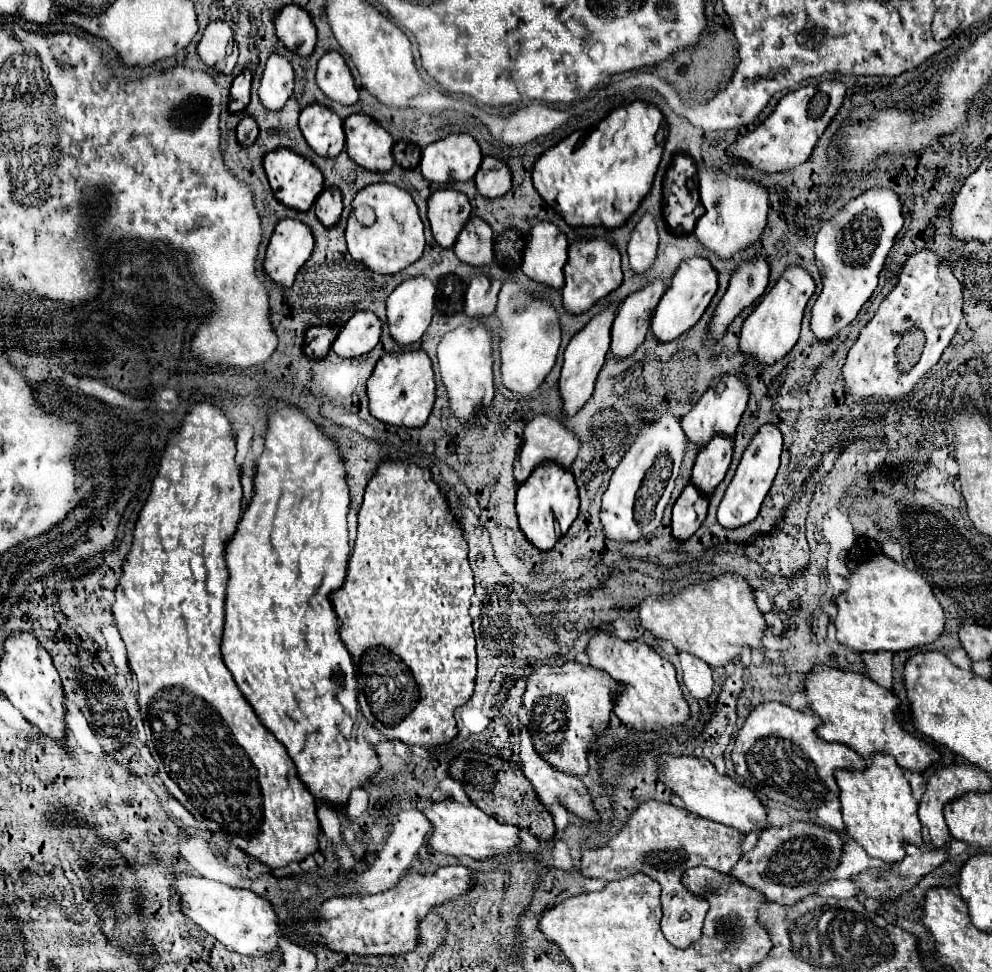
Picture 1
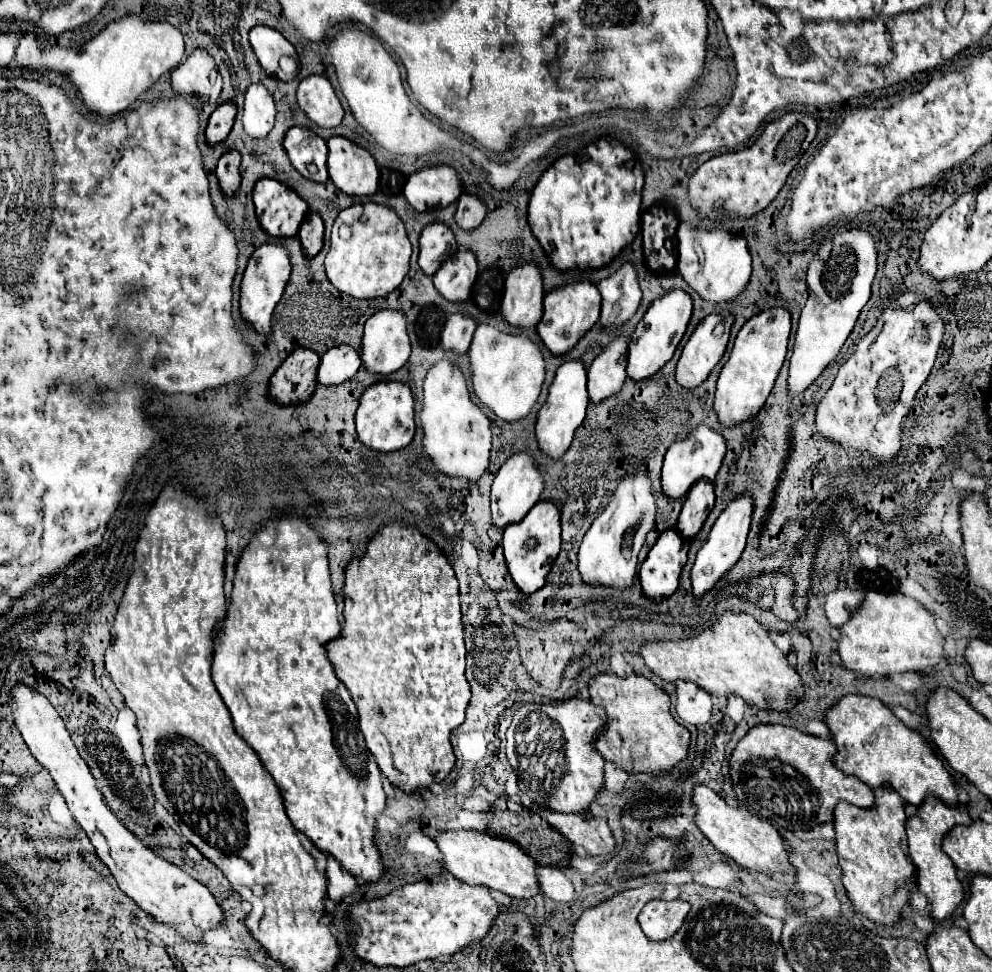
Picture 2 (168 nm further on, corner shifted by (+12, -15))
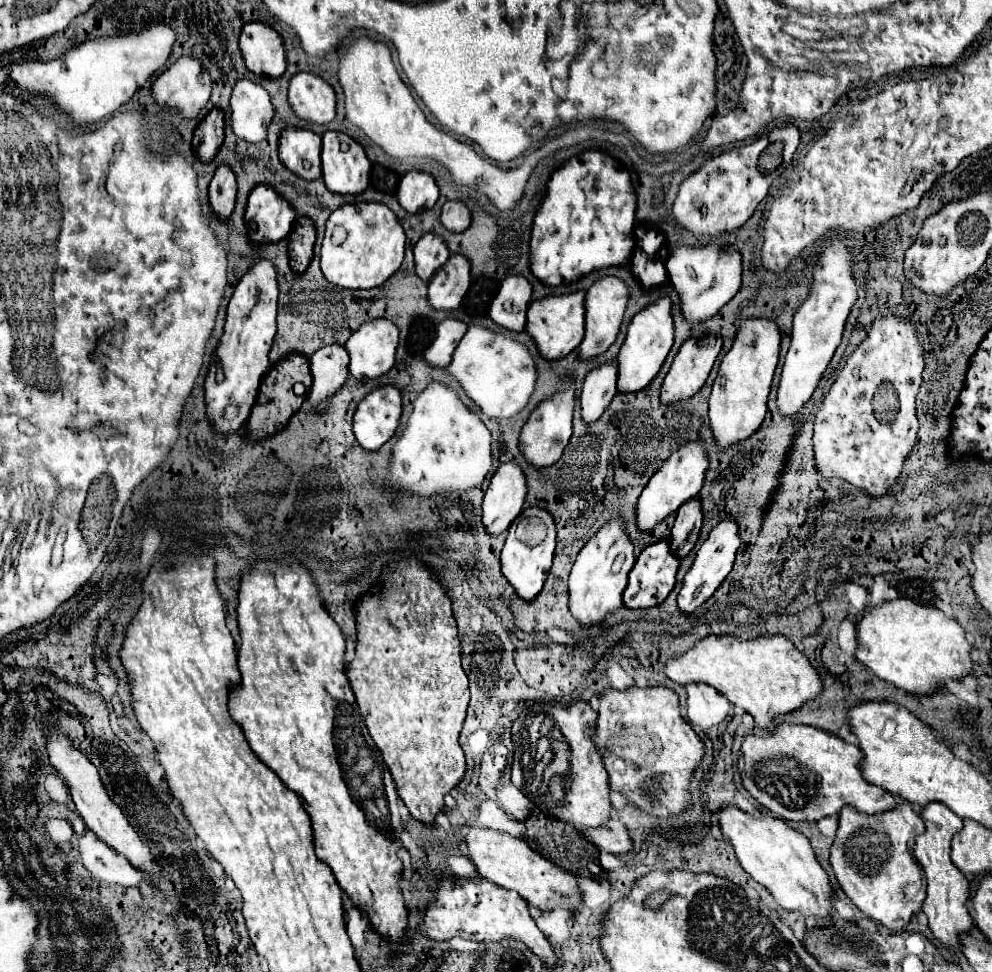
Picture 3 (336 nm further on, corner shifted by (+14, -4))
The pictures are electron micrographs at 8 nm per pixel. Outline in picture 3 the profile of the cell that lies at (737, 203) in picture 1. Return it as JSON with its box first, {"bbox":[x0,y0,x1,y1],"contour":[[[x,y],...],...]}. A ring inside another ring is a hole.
{"bbox":[667,246,741,322],"contour":[[[677,246],[667,260],[667,274],[681,298],[683,316],[701,322],[715,316],[741,288],[741,252],[733,246]]]}

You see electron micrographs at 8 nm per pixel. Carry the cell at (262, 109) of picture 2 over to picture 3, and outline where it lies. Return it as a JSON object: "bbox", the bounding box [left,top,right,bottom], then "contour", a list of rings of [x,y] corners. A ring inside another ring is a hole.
{"bbox":[231,80,273,142],"contour":[[[239,80],[231,96],[231,128],[247,142],[261,142],[273,118],[269,92],[251,80]]]}

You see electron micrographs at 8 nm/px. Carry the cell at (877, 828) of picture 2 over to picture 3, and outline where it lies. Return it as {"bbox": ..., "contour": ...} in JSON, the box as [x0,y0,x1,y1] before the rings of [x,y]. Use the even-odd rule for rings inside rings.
{"bbox":[831,800,925,932],"contour":[[[907,800],[899,802],[893,810],[887,812],[879,812],[879,814],[863,814],[859,810],[855,810],[853,806],[843,806],[839,812],[839,830],[837,830],[837,838],[831,846],[831,866],[833,872],[843,888],[843,892],[847,894],[847,898],[869,918],[881,922],[885,928],[899,932],[903,930],[903,926],[911,920],[911,916],[915,914],[915,908],[909,906],[909,902],[905,902],[901,898],[901,888],[907,882],[919,882],[921,880],[921,868],[913,856],[913,844],[915,844],[915,836],[919,836],[925,830],[923,820],[913,812],[911,804]]]}

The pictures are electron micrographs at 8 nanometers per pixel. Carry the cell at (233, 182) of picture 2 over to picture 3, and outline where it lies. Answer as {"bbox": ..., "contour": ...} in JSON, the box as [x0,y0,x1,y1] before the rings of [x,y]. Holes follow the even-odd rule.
{"bbox":[209,164,237,218],"contour":[[[221,164],[215,170],[215,176],[209,184],[209,202],[211,208],[221,216],[221,218],[229,218],[233,208],[235,208],[235,196],[237,196],[237,180],[235,180],[235,172],[231,170],[231,166]]]}

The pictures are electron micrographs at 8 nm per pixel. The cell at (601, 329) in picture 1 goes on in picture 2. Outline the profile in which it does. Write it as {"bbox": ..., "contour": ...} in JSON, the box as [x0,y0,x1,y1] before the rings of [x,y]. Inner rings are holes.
{"bbox":[537,361,589,459],"contour":[[[567,361],[557,369],[555,381],[549,387],[549,397],[545,405],[537,413],[537,443],[539,449],[549,455],[551,459],[561,459],[561,455],[567,451],[567,447],[573,441],[573,433],[585,419],[585,409],[589,405],[587,399],[587,371],[581,361]]]}

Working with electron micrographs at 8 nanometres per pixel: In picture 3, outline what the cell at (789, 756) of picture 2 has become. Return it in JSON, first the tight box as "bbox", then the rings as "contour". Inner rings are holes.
{"bbox":[737,722,897,822],"contour":[[[783,722],[769,734],[763,734],[763,736],[749,734],[743,738],[737,770],[741,774],[745,790],[773,816],[785,822],[817,822],[819,818],[839,814],[839,810],[845,804],[851,804],[865,814],[877,814],[893,808],[897,804],[895,796],[885,788],[867,782],[861,776],[859,760],[861,760],[861,750],[855,744],[847,744],[839,736],[833,736],[813,726],[797,726],[797,724]]]}

